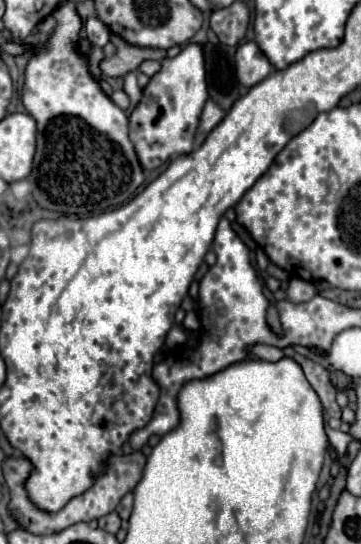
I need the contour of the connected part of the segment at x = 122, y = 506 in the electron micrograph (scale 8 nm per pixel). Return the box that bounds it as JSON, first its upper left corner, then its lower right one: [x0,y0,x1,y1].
[117,493,133,519]

